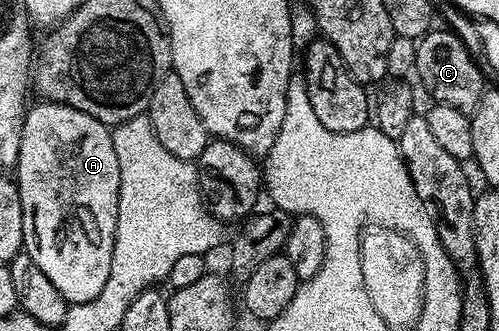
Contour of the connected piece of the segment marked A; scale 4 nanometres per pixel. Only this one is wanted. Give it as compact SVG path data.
M38 102L26 109L23 118L23 129L21 130L21 142L19 143L19 162L17 165L17 183L19 185L19 197L23 207L23 248L26 255L41 266L41 271L45 273L45 278L61 290L61 294L67 299L68 305L84 304L101 290L105 290L105 281L109 279L109 266L113 266L113 242L115 241L115 231L117 230L117 214L119 213L119 191L121 190L121 166L117 162L117 150L113 150L113 138L111 128L102 124L97 118L89 114L81 114L81 110L73 110L73 106L64 104L52 104L50 102Z

